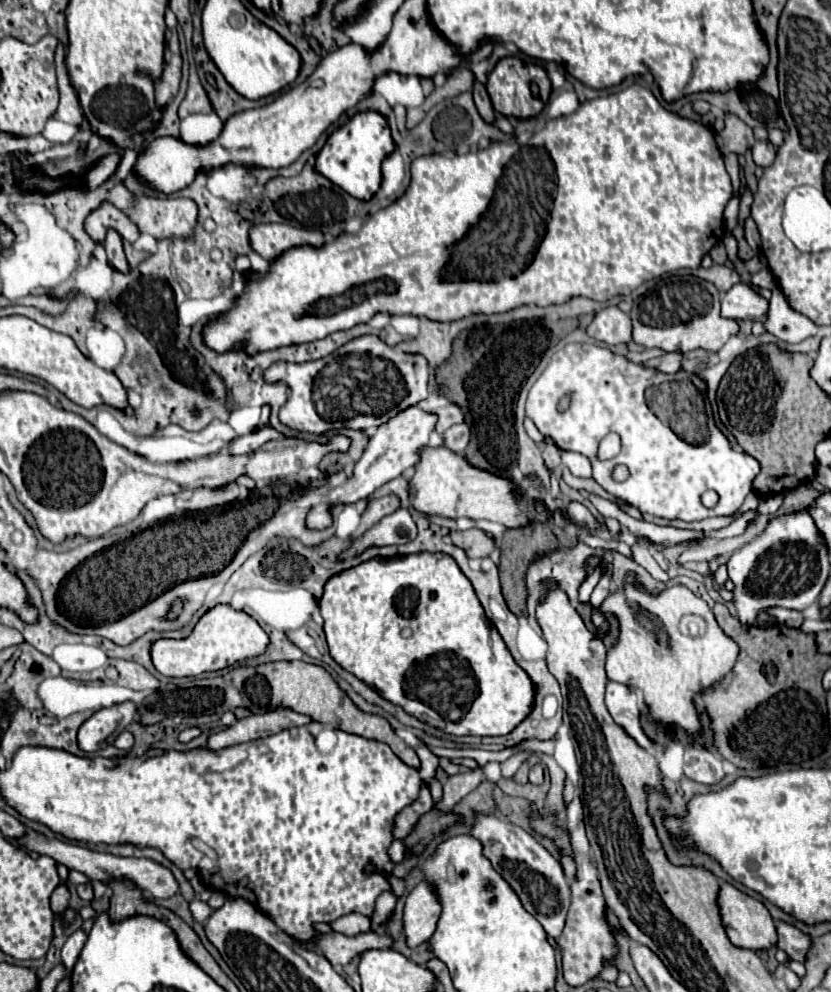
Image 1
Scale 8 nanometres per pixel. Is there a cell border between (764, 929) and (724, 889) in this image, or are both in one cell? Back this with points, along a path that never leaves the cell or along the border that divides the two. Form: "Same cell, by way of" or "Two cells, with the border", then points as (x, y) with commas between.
Same cell, by way of (745, 911)

